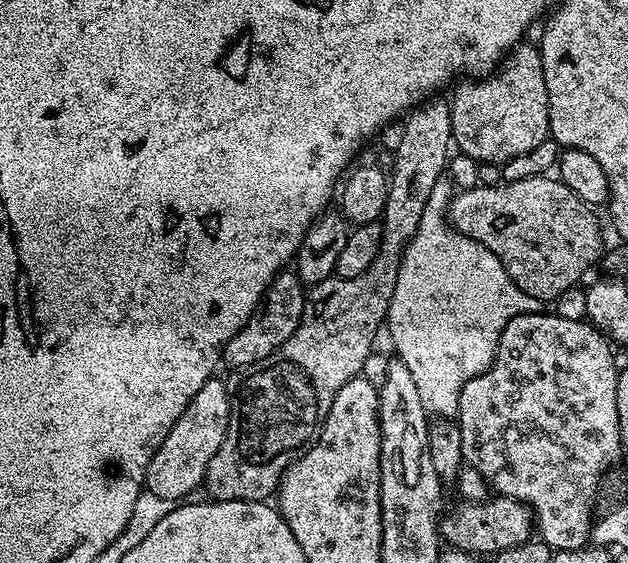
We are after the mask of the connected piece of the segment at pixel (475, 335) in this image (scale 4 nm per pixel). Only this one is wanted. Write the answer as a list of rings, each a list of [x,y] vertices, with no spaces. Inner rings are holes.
[[[439,179],[424,203],[424,213],[416,231],[410,236],[406,250],[402,252],[402,261],[398,264],[396,291],[390,300],[388,326],[394,336],[394,345],[398,348],[397,360],[408,367],[413,382],[424,403],[427,414],[454,415],[458,411],[460,391],[468,379],[478,377],[490,368],[498,350],[498,340],[506,324],[521,313],[543,312],[543,302],[532,295],[520,291],[516,283],[504,271],[504,263],[480,244],[475,237],[459,233],[448,220],[452,186],[449,180]]]

